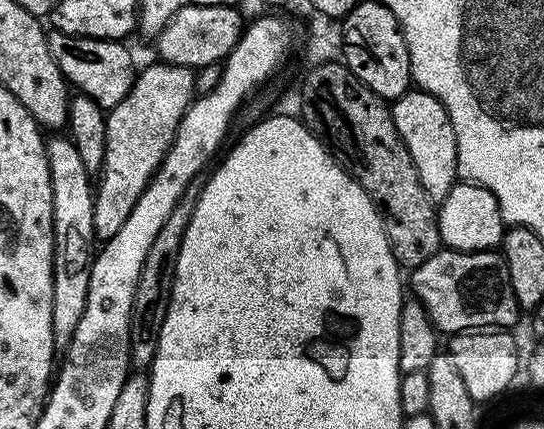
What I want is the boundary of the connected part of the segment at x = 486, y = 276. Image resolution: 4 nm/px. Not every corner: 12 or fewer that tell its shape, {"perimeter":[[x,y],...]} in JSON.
{"perimeter":[[442,247],[409,276],[439,334],[520,316],[501,252]]}

